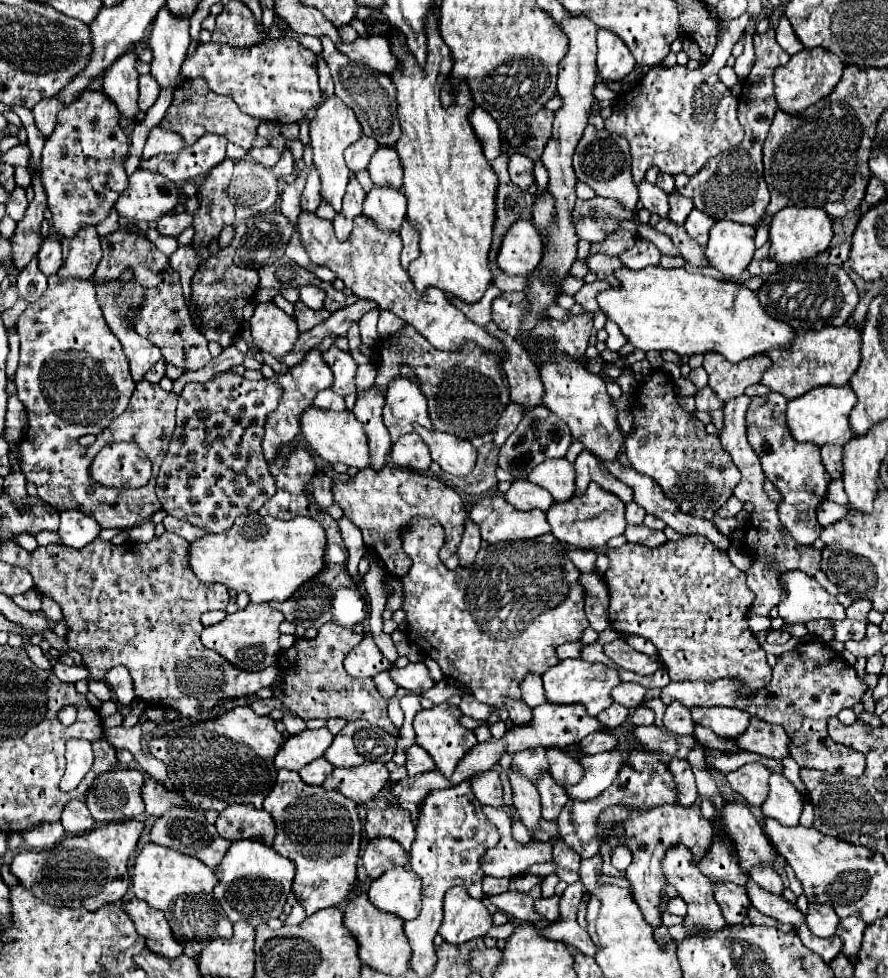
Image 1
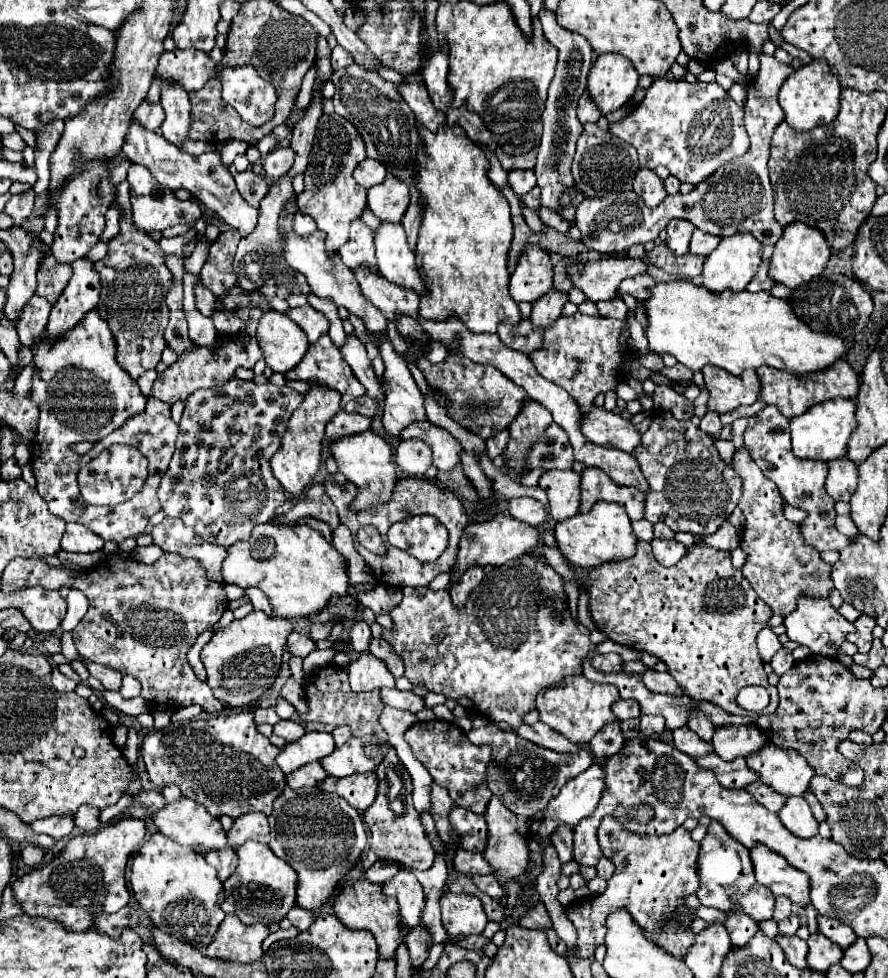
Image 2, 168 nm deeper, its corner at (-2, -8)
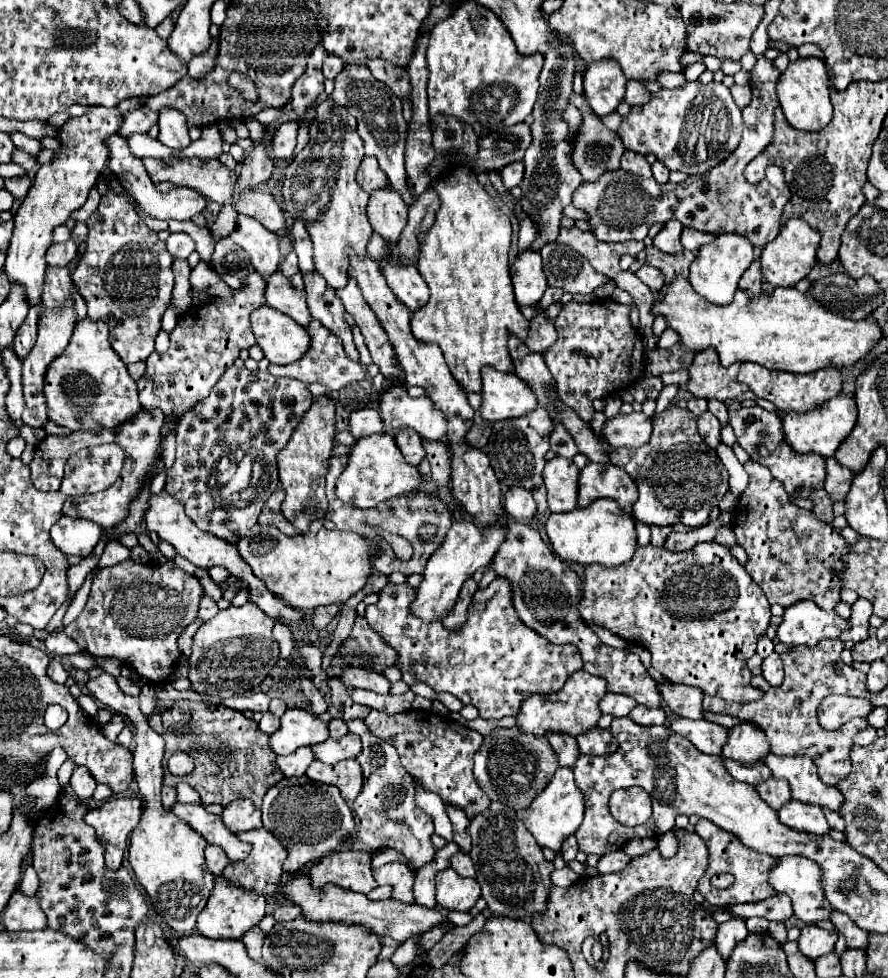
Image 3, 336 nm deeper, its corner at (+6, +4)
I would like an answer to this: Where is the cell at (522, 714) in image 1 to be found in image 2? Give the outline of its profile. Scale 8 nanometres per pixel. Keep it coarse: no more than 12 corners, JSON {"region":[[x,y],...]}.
{"region":[[542,721],[522,723],[514,735],[552,751],[574,753],[578,745]]}

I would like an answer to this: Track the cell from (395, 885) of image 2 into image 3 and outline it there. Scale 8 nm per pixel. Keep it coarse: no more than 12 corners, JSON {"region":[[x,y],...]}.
{"region":[[404,863],[374,869],[378,885],[392,887],[392,899],[414,903],[414,873]]}

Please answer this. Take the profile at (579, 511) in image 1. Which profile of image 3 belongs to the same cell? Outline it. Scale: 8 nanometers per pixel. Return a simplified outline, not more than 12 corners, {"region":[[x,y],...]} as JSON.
{"region":[[614,501],[552,513],[554,553],[618,567],[636,551],[634,519]]}

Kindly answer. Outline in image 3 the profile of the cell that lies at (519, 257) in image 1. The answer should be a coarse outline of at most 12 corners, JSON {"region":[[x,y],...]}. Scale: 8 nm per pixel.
{"region":[[524,251],[510,267],[516,303],[534,307],[546,291],[540,253]]}

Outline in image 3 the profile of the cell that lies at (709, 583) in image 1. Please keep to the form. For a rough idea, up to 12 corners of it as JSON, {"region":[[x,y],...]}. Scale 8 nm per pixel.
{"region":[[718,543],[588,565],[582,619],[750,703],[770,603]]}

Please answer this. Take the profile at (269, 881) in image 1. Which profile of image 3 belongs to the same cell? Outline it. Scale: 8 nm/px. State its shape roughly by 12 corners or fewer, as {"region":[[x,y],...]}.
{"region":[[264,827],[240,831],[252,851],[228,865],[234,885],[276,895],[288,853]]}

